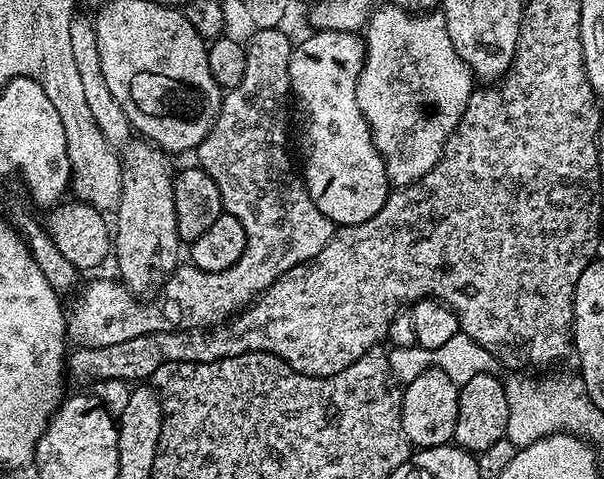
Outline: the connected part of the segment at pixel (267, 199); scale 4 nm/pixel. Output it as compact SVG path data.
M284 29L256 30L244 43L247 56L247 68L243 71L243 80L235 89L228 91L221 99L221 111L217 114L215 124L208 136L198 144L195 151L196 165L215 180L224 213L235 216L243 224L247 244L243 256L235 260L239 270L255 270L255 293L262 294L267 287L275 284L291 268L304 266L318 254L331 240L335 223L319 208L307 192L302 175L293 171L293 162L285 149L291 146L291 130L285 127L285 105L290 105L289 61L294 43L284 34Z

